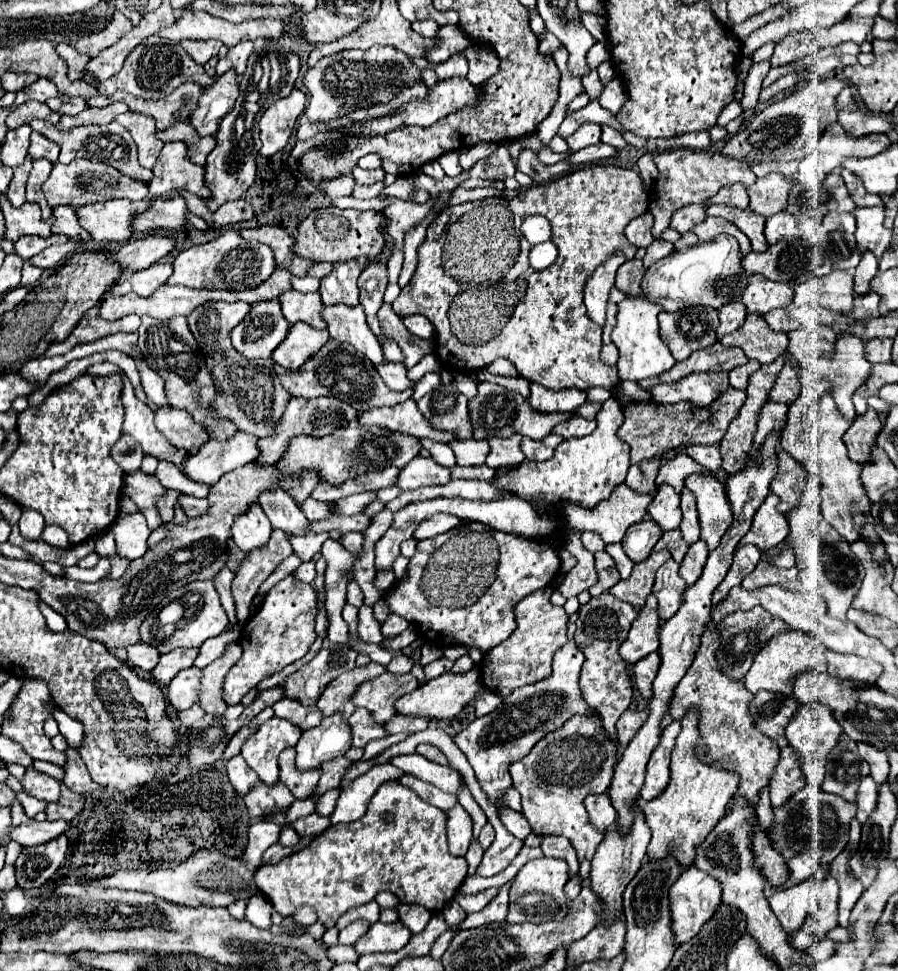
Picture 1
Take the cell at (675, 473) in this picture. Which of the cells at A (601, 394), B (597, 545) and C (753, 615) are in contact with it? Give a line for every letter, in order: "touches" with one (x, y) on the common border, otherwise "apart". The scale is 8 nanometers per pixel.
A: apart
B: apart
C: apart

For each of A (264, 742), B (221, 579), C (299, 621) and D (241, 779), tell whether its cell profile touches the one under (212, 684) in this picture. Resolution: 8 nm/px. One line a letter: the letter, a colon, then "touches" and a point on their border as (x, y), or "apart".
A: apart
B: apart
C: touches (226, 674)
D: apart

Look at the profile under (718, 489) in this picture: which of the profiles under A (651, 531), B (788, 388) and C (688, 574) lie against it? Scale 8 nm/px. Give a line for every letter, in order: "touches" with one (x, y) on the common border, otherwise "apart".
A: apart
B: apart
C: touches (705, 543)

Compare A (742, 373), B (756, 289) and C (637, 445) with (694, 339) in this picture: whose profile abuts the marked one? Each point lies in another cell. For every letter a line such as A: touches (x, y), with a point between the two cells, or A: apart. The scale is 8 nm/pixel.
A: apart
B: apart
C: apart

